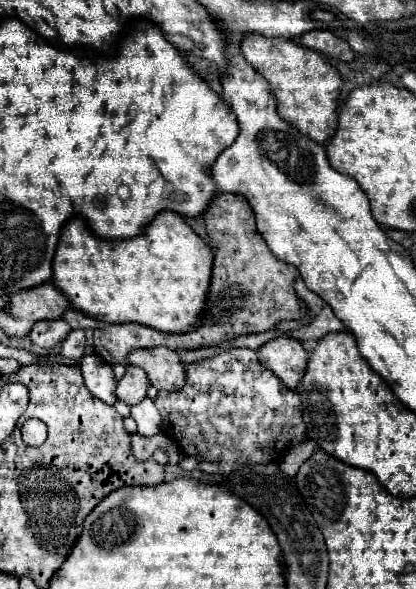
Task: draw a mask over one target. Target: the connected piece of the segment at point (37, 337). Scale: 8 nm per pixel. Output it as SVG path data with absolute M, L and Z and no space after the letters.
M63 319L39 321L39 325L35 325L35 329L31 329L29 337L37 347L53 349L55 345L59 345L69 335L69 331L71 331L71 327Z

